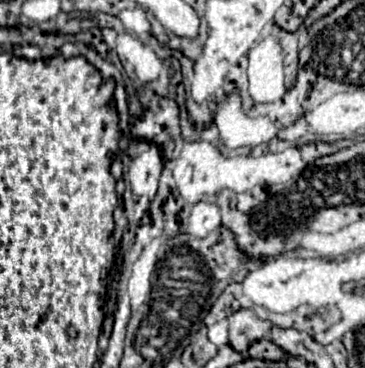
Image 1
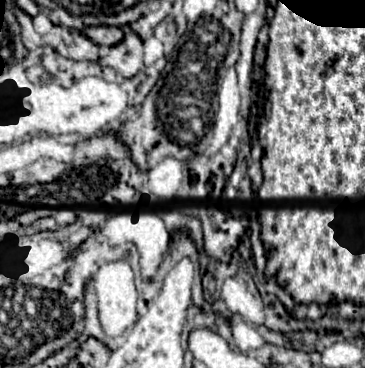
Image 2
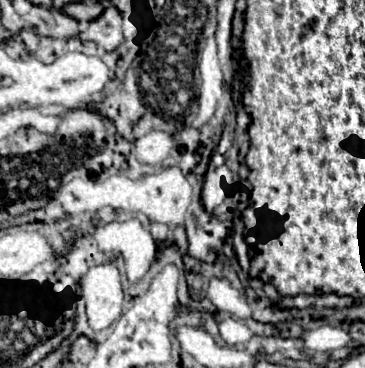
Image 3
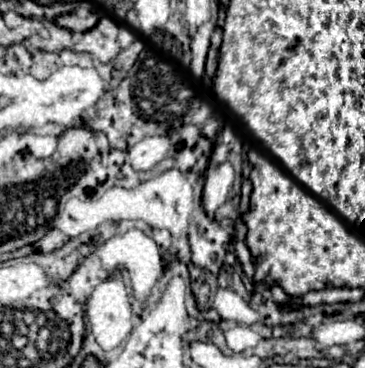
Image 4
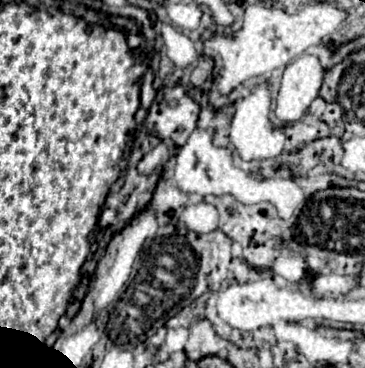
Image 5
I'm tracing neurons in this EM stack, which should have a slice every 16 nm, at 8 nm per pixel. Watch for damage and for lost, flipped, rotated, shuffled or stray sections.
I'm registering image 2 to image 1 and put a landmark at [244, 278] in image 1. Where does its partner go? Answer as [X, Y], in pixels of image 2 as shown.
[125, 110]

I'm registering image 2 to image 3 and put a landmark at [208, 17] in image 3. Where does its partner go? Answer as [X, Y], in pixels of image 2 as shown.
[230, 44]

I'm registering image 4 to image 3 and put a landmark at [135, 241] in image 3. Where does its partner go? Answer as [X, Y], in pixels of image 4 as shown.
[140, 250]

